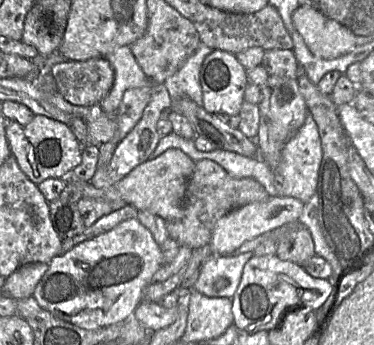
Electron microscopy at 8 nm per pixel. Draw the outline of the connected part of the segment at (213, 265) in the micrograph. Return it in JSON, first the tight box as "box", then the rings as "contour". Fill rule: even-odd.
{"box":[193,252,253,298],"contour":[[[253,252],[236,255],[212,253],[205,260],[193,289],[209,297],[232,298],[240,283],[244,265],[253,255]],[[220,278],[227,280],[227,286],[223,289],[216,288]]]}

